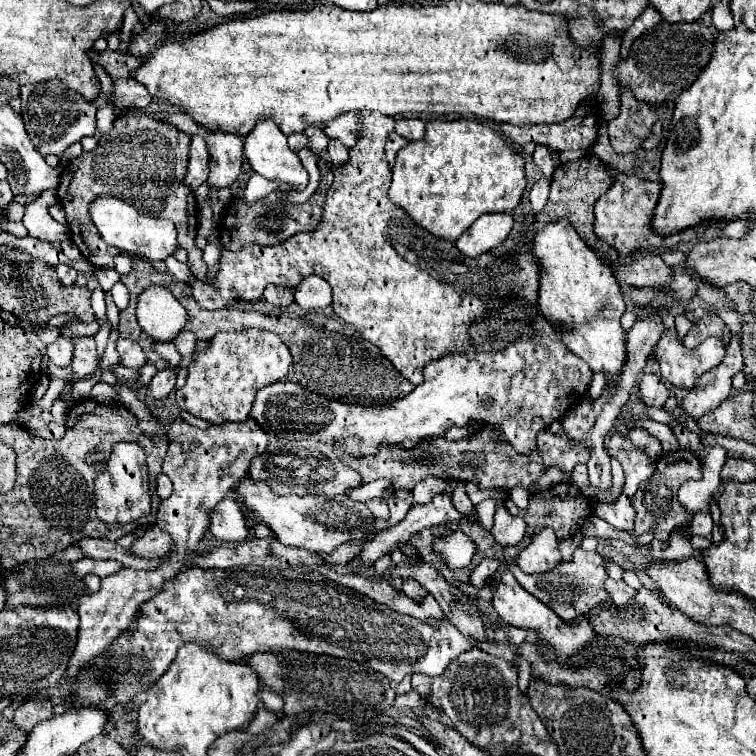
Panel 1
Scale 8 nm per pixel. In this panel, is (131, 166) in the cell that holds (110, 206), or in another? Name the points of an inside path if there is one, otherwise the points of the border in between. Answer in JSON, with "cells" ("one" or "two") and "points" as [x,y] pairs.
{"cells":"two","points":[[101,237],[96,224],[90,217],[90,207],[93,200],[98,199],[98,197],[117,197],[133,205],[139,212],[166,219]]}

